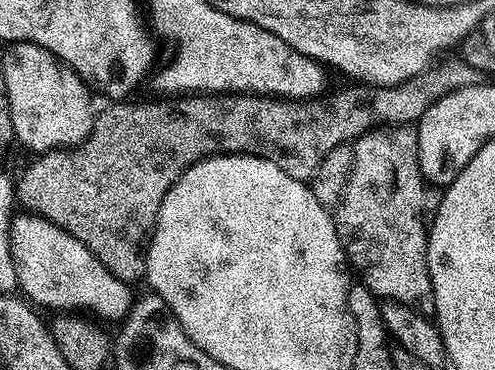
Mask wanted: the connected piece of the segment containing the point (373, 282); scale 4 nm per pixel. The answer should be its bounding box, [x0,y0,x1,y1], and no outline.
[313,125,434,315]

